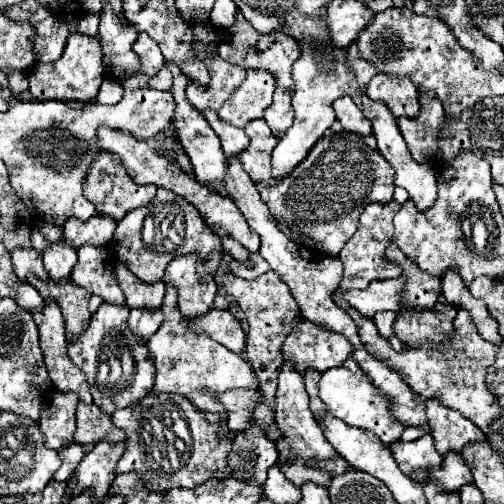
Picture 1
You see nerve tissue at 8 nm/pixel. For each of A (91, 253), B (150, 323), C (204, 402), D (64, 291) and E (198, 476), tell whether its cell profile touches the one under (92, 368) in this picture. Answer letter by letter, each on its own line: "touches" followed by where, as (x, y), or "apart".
A: touches (115, 304)
B: touches (130, 328)
C: touches (153, 364)
D: touches (82, 332)
E: touches (132, 406)

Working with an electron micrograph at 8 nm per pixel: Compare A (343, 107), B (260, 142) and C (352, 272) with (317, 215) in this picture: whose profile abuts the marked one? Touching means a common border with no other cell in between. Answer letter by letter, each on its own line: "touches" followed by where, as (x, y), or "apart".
A: touches (352, 131)
B: touches (265, 185)
C: touches (358, 221)

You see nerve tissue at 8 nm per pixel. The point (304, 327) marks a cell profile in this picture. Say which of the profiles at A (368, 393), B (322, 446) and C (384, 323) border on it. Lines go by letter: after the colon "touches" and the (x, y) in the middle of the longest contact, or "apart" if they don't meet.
A: touches (338, 366)
B: touches (293, 366)
C: apart

